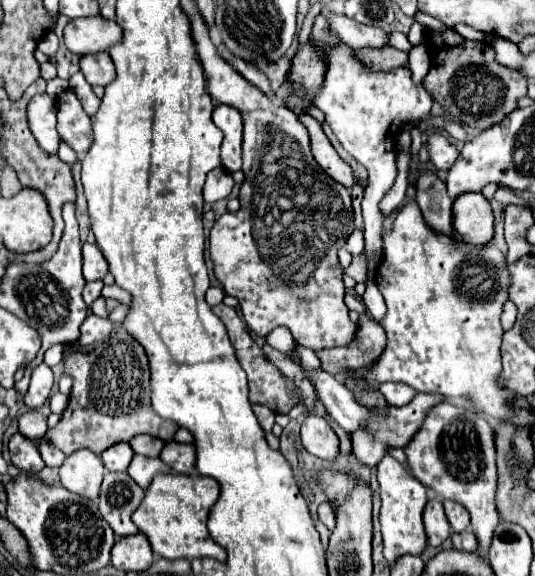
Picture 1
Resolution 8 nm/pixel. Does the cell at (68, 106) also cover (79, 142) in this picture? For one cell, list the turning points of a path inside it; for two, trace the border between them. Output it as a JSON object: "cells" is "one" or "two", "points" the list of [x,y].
{"cells":"one","points":[[63,126]]}

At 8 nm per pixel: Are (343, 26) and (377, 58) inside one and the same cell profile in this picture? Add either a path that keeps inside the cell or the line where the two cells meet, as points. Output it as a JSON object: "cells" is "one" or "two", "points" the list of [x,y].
{"cells":"two","points":[[354,49],[360,49],[363,47],[381,48],[388,46]]}

